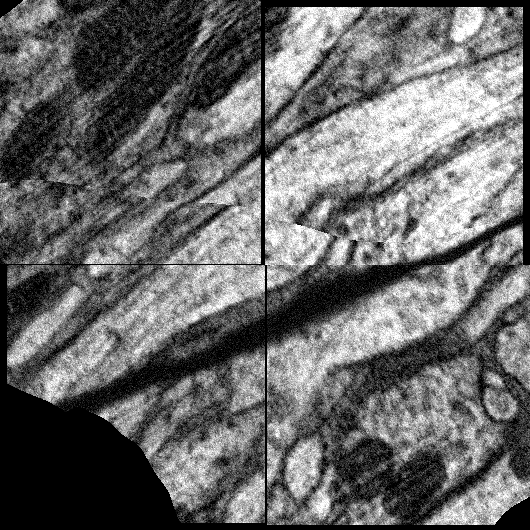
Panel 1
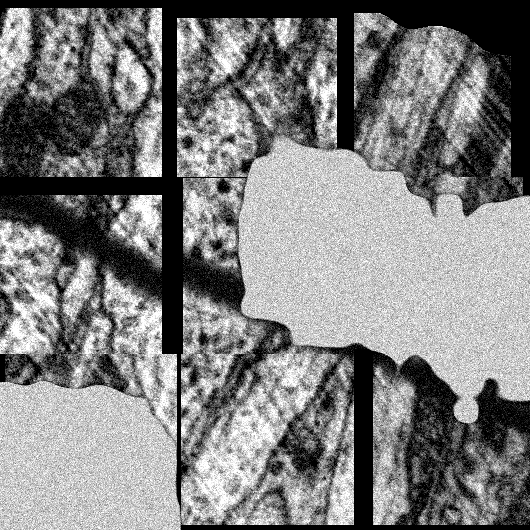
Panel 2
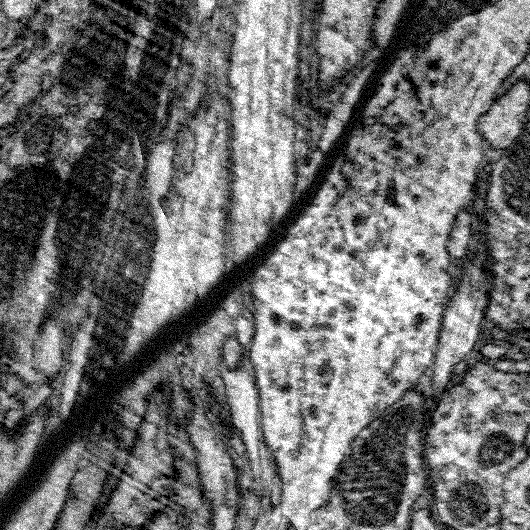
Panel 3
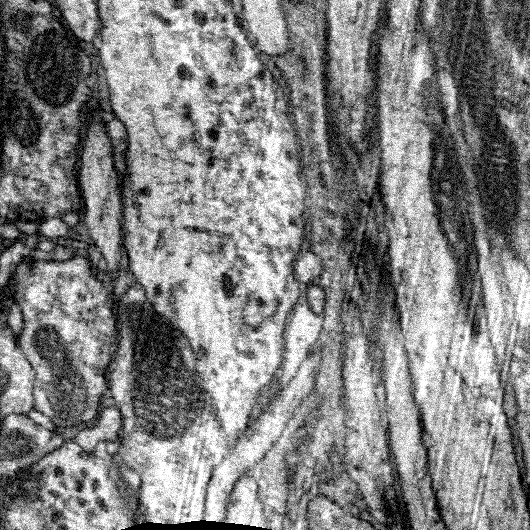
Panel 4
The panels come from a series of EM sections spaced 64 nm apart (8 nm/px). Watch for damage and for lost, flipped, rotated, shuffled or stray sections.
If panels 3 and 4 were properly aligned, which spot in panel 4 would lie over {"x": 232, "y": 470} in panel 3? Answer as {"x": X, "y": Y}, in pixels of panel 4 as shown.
{"x": 287, "y": 429}

